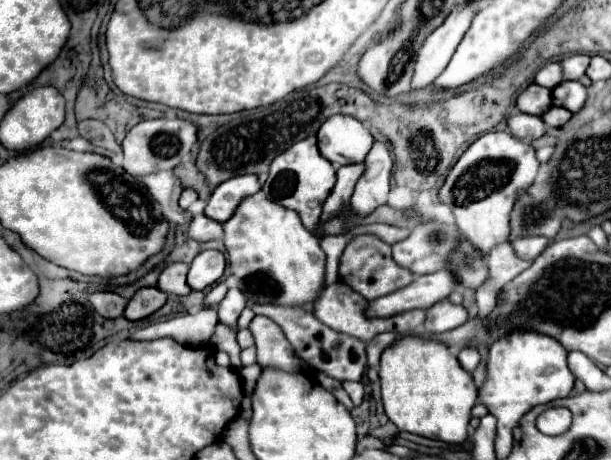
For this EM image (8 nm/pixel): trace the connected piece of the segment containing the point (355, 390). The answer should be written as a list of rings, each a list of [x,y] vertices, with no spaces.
[[[344,381],[342,383],[344,391],[350,395],[354,407],[358,407],[362,403],[362,397],[364,397],[364,389],[362,389],[362,383],[352,383],[352,381]]]

